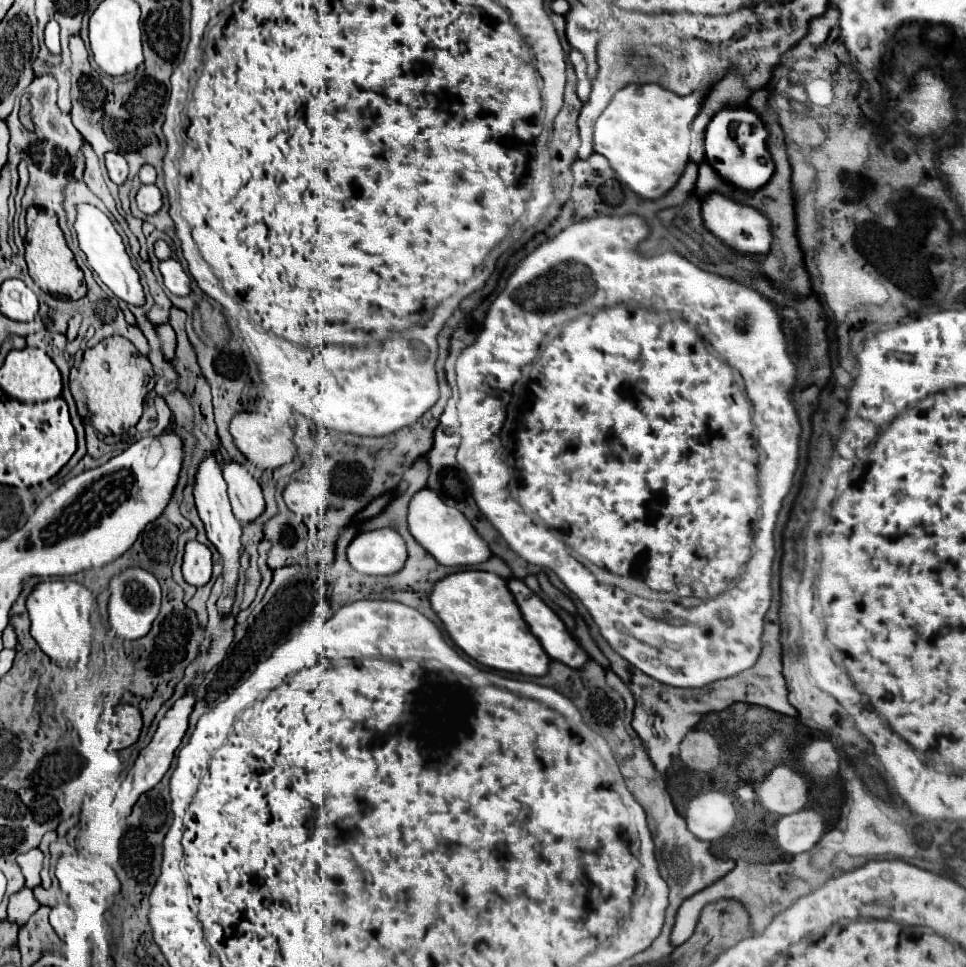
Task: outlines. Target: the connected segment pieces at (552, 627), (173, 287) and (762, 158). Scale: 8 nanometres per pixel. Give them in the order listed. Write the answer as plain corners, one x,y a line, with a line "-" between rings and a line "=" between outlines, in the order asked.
509,578
509,580
507,580
507,586
509,586
509,590
513,592
517,606
521,608
521,614
523,614
525,622
529,624
529,630
541,640
541,646
545,648
545,652
547,652
553,660
563,662
563,664
567,664
569,668
577,668
577,670
579,670
579,668
589,660
589,654
587,654
587,650
577,642
577,638
573,638
573,634
565,628
565,624
559,620
559,616
557,616
549,606
545,606
545,604
541,602
541,598
539,598
537,594
533,594
521,580
=
173,258
161,260
159,262
159,270
163,274
163,284
177,296
187,296
189,294
189,274
181,268
181,264
=
729,108
717,114
707,126
707,136
705,136
707,164
725,182
749,192
759,190
769,182
769,178
775,172
775,164
765,146
765,138
767,138
767,128
755,112
749,112
747,108

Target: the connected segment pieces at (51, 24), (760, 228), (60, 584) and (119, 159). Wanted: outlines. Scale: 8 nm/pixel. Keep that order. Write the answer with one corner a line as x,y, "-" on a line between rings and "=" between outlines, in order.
49,20
45,26
45,46
49,48
51,54
59,54
59,24
55,20
=
709,194
703,200
701,212
703,212
705,228
731,250
737,250
749,256
763,256
769,252
769,220
765,220
765,216
761,216
759,210
737,204
721,194
=
43,580
33,586
27,596
27,614
31,620
31,636
41,650
61,666
75,666
81,656
91,652
91,624
89,614
95,604
95,596
73,580
=
107,152
105,154
105,166
107,166
107,172
109,172
109,178
115,182
115,184
123,184
125,178
127,178
127,162
121,154
115,154
115,152

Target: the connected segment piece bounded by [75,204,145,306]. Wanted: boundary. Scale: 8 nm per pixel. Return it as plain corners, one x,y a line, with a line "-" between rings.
77,204
75,232
77,232
79,248
85,252
87,262
97,272
101,282
107,284
107,288
115,296
119,296
121,300
125,300
129,304
135,304
135,306
141,306
145,302
145,294
143,294
143,286
139,284
139,274
131,266
131,260
125,252
125,244
123,244
121,236
117,234
117,230
113,228
111,220
99,208
95,208
91,204

